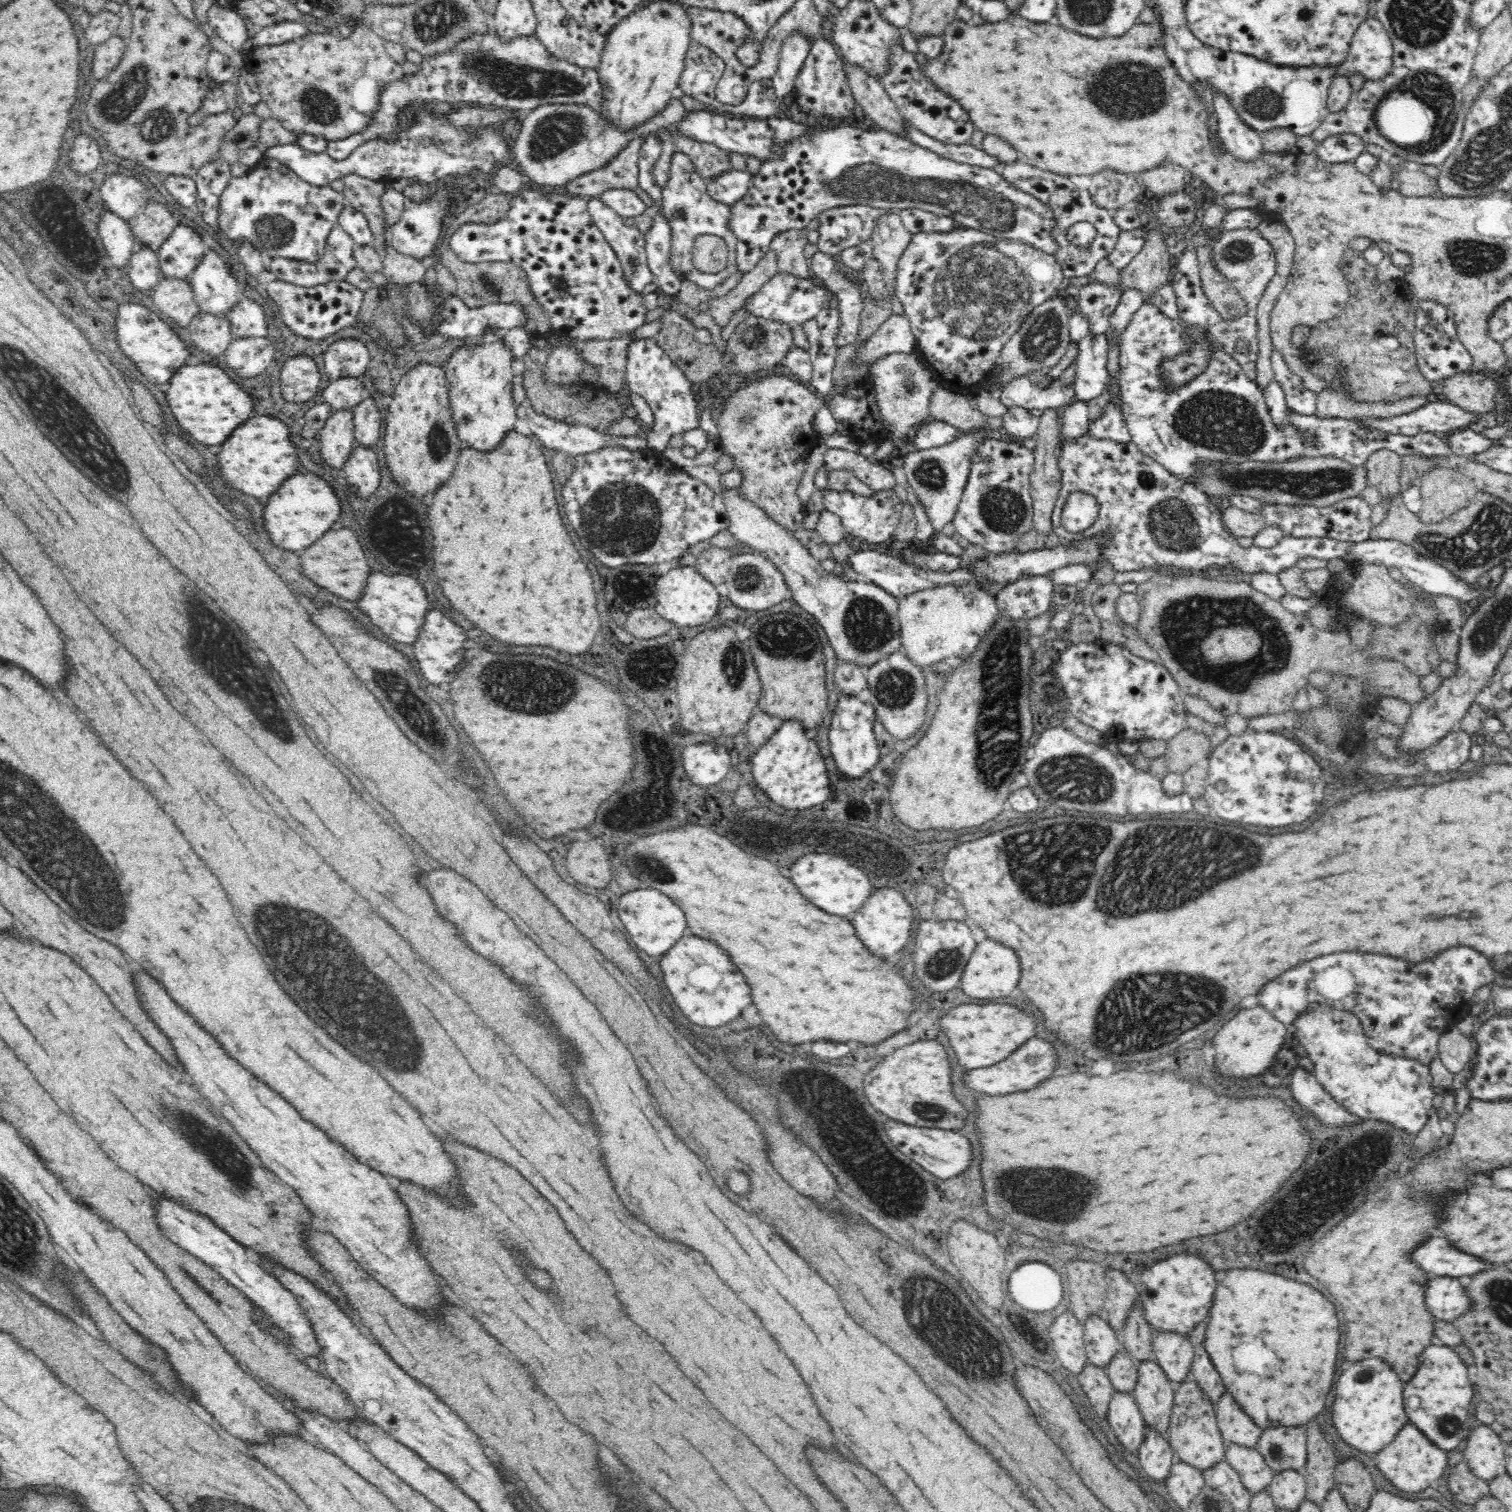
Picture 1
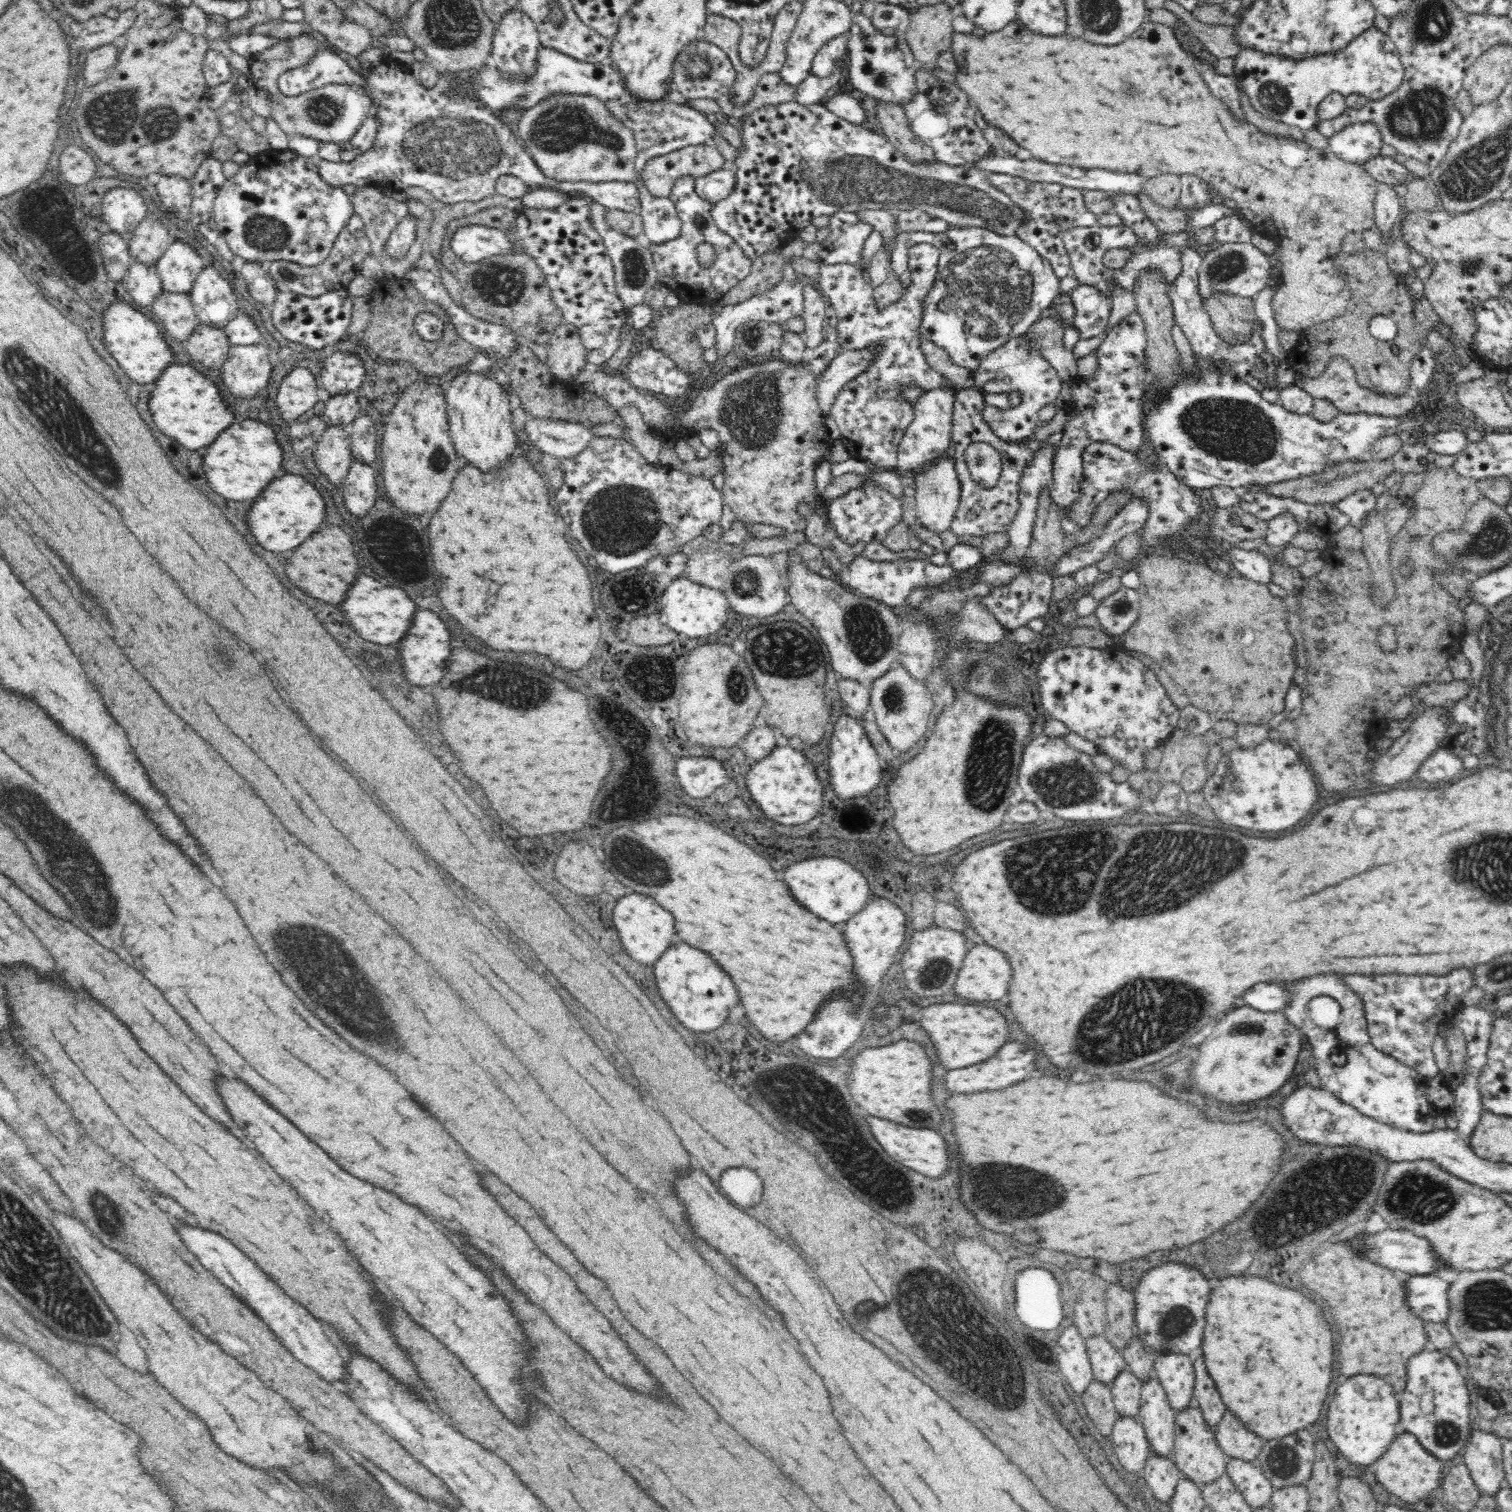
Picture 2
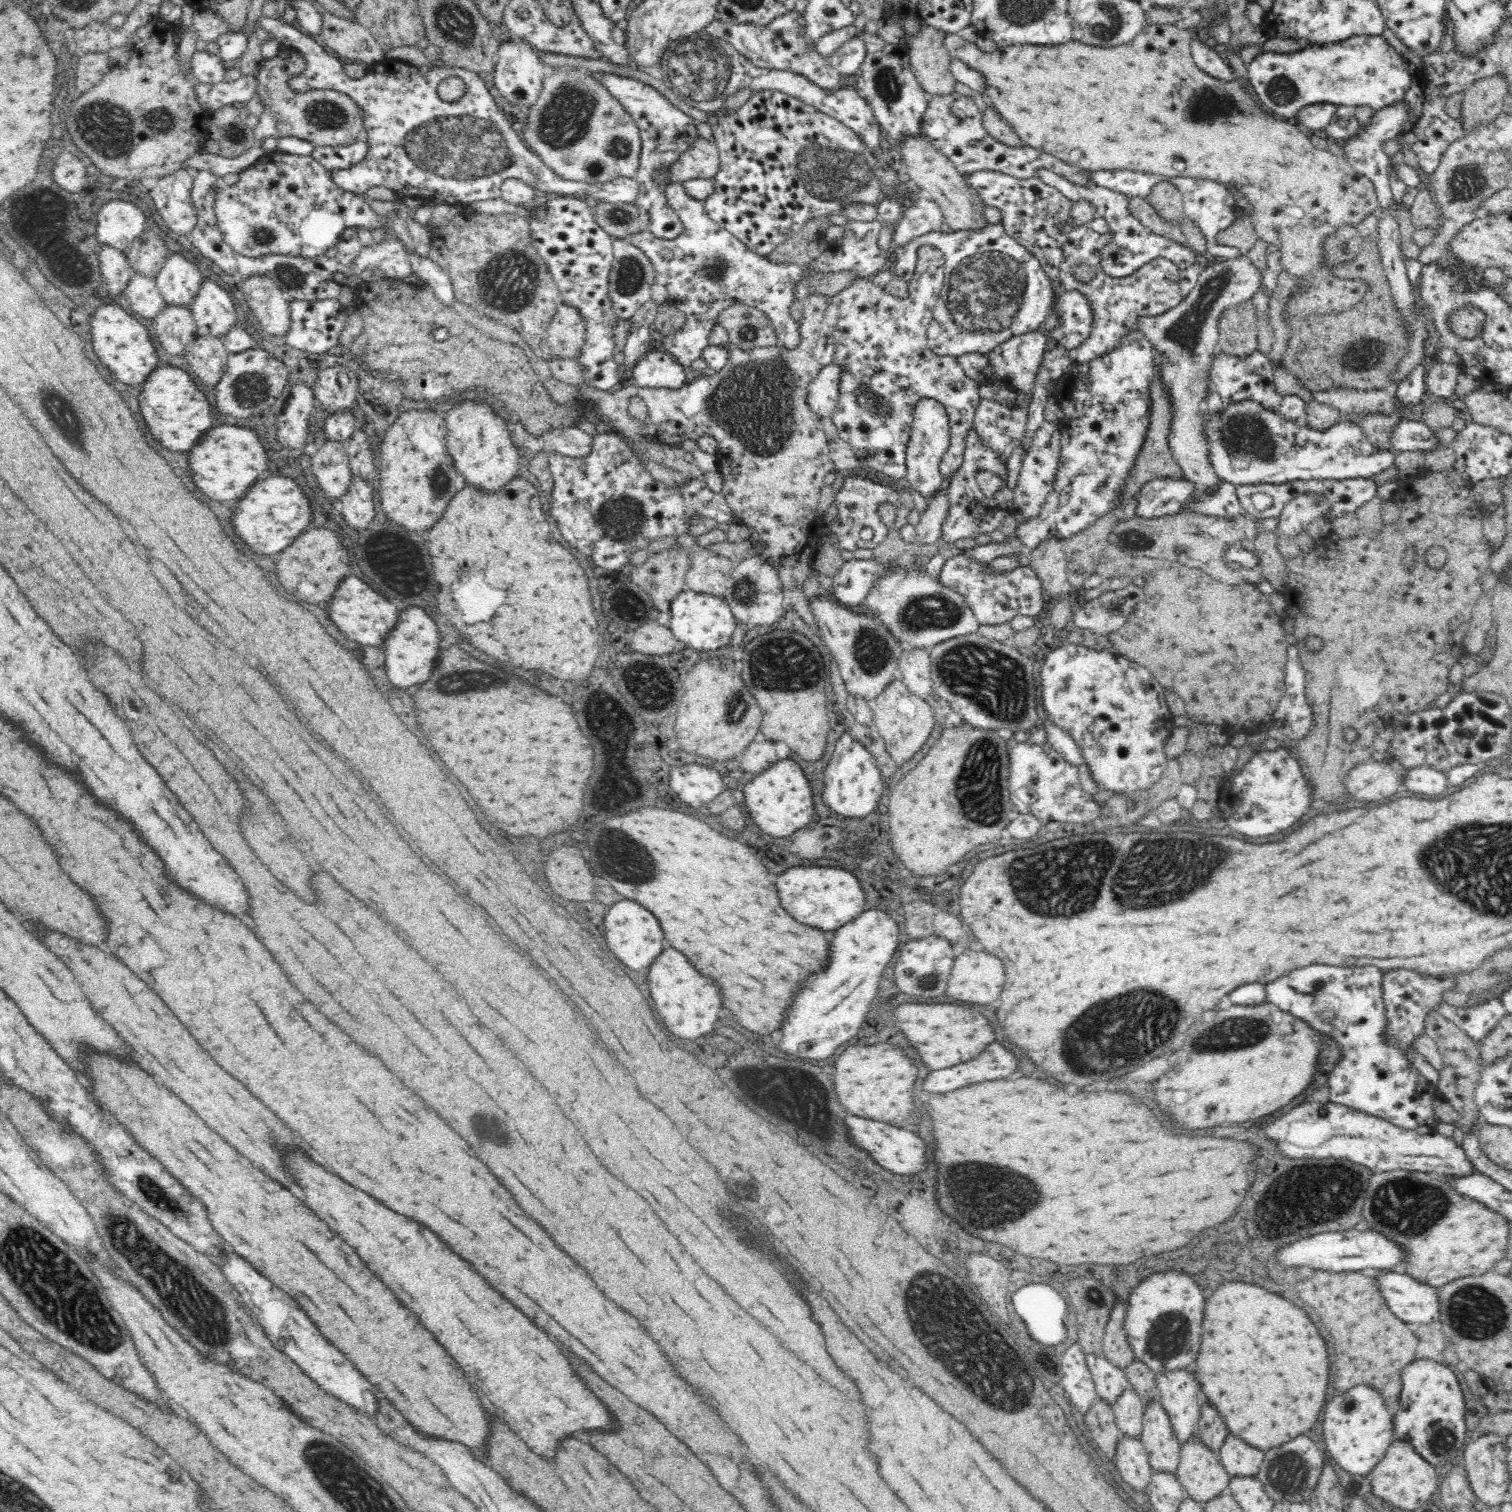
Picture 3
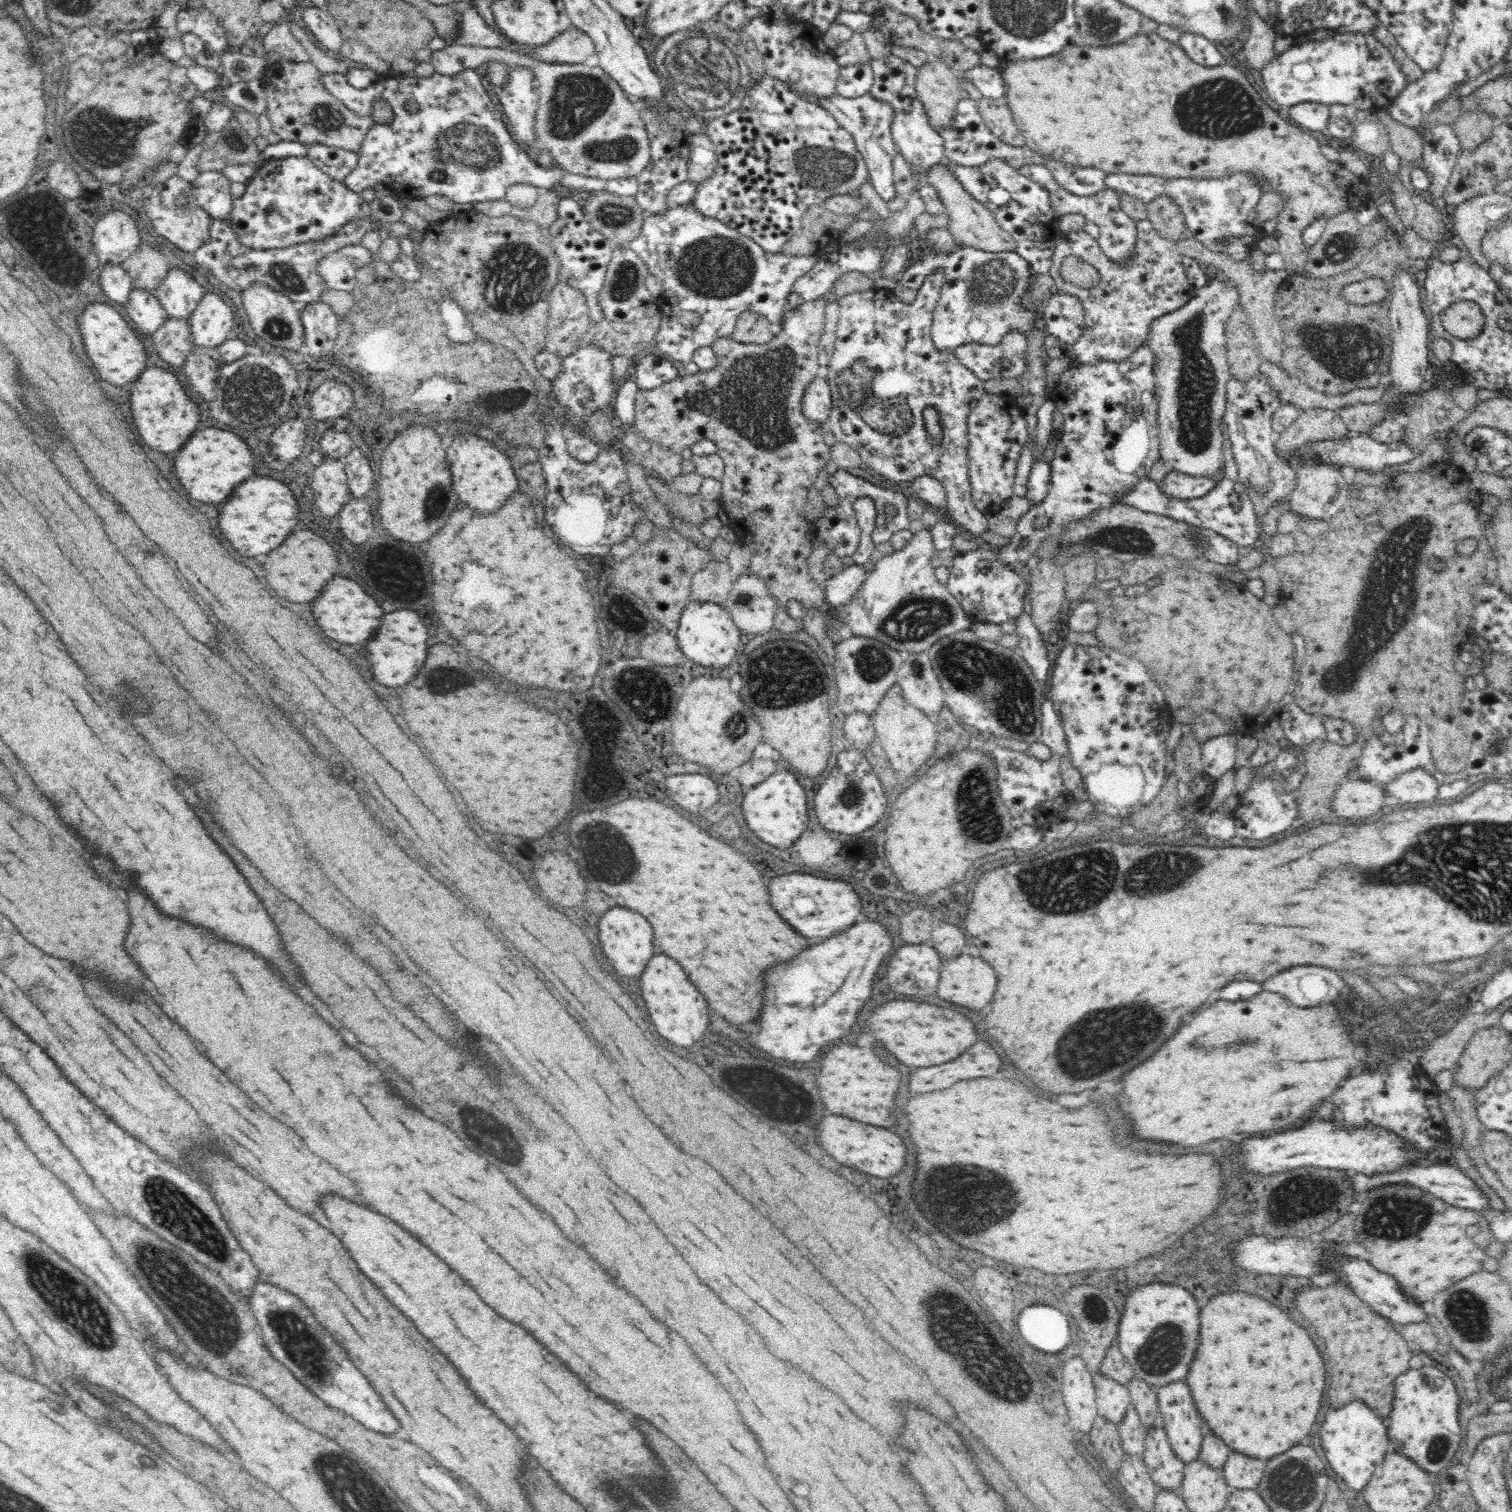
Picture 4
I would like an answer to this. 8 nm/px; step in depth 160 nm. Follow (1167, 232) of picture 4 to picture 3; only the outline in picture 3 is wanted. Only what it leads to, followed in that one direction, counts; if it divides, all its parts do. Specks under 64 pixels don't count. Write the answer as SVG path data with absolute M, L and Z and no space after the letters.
M1168 181L1159 182L1146 198L1156 213L1170 223L1182 224L1185 218L1184 202L1176 186Z

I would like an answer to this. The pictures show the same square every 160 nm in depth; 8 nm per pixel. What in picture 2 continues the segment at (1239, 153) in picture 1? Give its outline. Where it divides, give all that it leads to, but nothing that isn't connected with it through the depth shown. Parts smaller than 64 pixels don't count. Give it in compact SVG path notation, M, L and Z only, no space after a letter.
M1197 60L1196 65L1212 94L1222 102L1225 102L1237 118L1245 120L1242 107L1240 107L1240 98L1238 97L1238 87L1235 79L1232 76L1218 73L1213 67L1214 63L1210 64L1207 60Z

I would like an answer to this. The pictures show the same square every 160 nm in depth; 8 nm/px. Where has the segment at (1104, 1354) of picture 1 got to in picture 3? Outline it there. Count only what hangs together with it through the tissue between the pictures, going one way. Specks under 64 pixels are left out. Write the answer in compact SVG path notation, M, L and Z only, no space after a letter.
M1099 1353L1088 1354L1085 1357L1096 1387L1098 1399L1113 1406L1120 1395L1126 1389L1130 1389L1124 1370L1114 1366Z

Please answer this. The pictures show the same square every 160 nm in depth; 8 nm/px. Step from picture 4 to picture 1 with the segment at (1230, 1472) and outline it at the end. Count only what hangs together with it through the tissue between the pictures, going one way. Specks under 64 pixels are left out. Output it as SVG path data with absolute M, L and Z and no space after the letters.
M1226 1392L1214 1407L1217 1425L1226 1445L1256 1448L1263 1428L1258 1428Z

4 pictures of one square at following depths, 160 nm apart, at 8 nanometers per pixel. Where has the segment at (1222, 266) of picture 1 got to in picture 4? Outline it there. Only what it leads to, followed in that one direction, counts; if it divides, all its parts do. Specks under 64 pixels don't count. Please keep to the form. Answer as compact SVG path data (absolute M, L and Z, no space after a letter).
M1211 272L1210 280L1208 284L1202 288L1197 289L1192 300L1189 300L1182 308L1169 312L1167 315L1161 316L1151 324L1150 332L1148 335L1147 344L1155 354L1155 358L1158 360L1157 369L1155 370L1155 391L1156 398L1158 399L1158 432L1159 432L1159 450L1161 451L1161 459L1166 462L1169 469L1172 471L1178 471L1188 476L1202 477L1213 476L1222 473L1224 463L1224 430L1223 421L1225 418L1225 410L1227 407L1227 384L1232 375L1230 374L1229 364L1227 363L1227 357L1224 353L1226 350L1226 337L1224 336L1225 321L1228 320L1232 309L1240 304L1238 291L1233 284L1220 277L1219 274Z

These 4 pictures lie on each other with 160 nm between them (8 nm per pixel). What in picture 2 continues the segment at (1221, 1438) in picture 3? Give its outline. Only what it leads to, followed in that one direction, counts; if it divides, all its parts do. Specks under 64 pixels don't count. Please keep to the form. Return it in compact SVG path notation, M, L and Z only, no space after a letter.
M1198 1358L1194 1362L1195 1368L1195 1387L1193 1390L1194 1403L1202 1411L1202 1416L1206 1425L1210 1427L1212 1432L1215 1432L1219 1422L1226 1412L1226 1406L1222 1404L1222 1398L1212 1382L1212 1378L1208 1376L1206 1372L1206 1366L1204 1366L1204 1360Z

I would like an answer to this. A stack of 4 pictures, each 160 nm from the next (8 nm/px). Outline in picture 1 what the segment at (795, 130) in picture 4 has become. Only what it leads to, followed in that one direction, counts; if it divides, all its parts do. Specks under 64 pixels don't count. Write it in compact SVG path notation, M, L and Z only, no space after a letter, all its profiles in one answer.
M789 113L789 116L797 121L802 121L803 126L807 128L805 134L796 138L792 141L787 141L786 143L777 143L779 146L773 151L773 158L777 156L775 160L762 161L762 167L760 171L756 174L751 174L750 185L748 186L748 193L735 204L730 205L730 220L728 220L728 229L737 240L737 266L740 273L746 274L752 272L756 266L760 264L760 260L764 258L766 252L771 250L771 242L775 239L775 236L782 234L788 230L796 229L802 230L810 224L810 220L814 220L821 212L830 210L834 207L842 206L870 206L872 208L881 208L890 212L898 212L899 210L910 209L922 209L926 212L932 212L938 216L946 216L953 218L959 227L979 229L985 232L999 237L1000 239L1010 239L1014 241L1024 242L1026 244L1032 245L1038 250L1044 251L1048 254L1052 254L1056 250L1056 240L1052 239L1050 236L1050 231L1052 226L1054 226L1054 215L1052 215L1052 210L1049 210L1048 206L1041 204L1034 196L1030 196L1012 188L1004 178L1002 178L999 171L989 170L988 168L980 168L976 166L971 166L970 164L962 164L955 162L954 160L946 159L938 154L927 150L926 148L914 145L911 141L905 140L886 132L884 129L880 129L877 132L874 129L866 128L856 128L851 125L836 125L836 124L822 124L822 126L816 126L816 122L813 117L804 118L802 115Z

